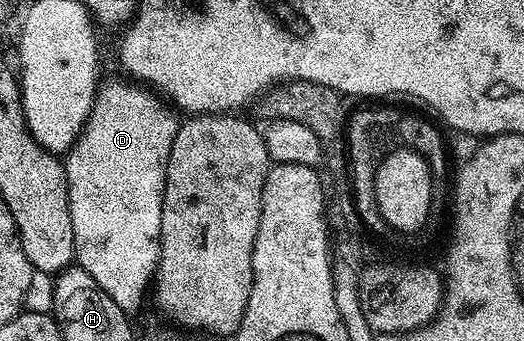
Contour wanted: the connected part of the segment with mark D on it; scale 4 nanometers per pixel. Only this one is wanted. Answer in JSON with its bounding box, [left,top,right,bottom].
[63,82,178,312]

